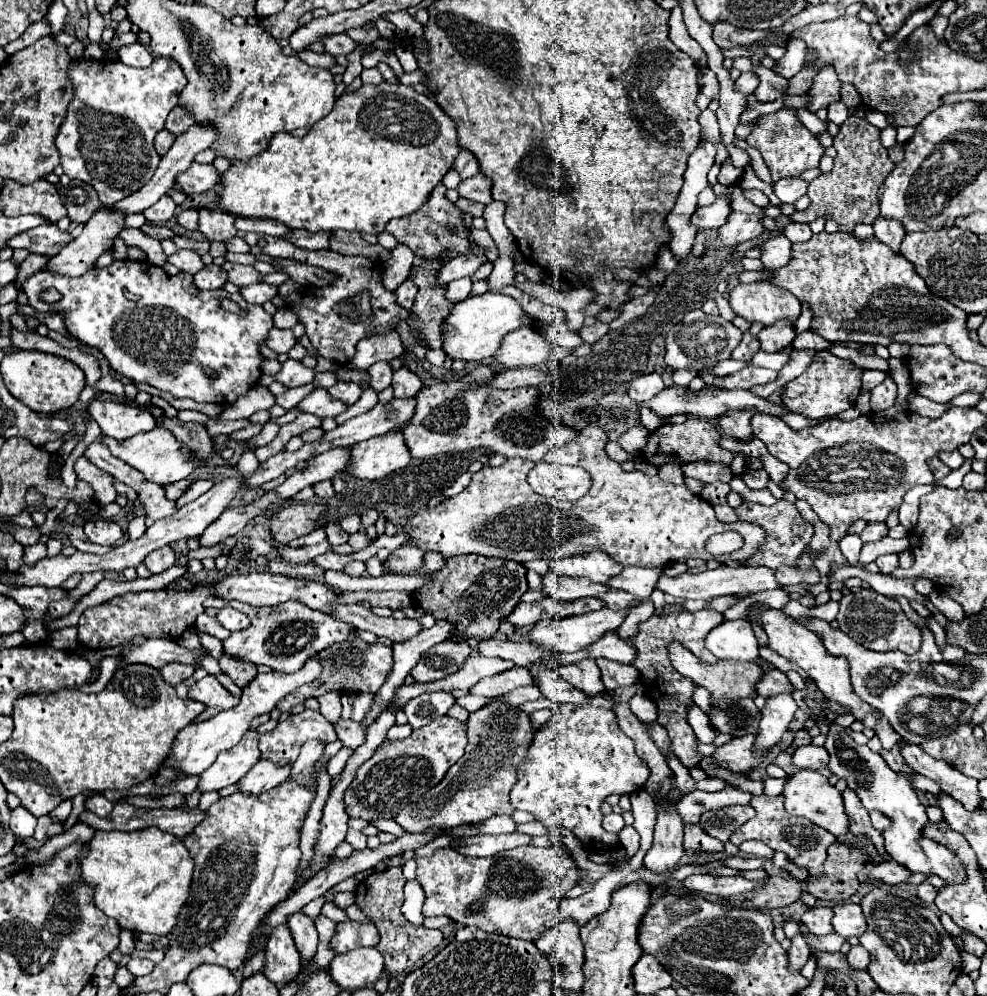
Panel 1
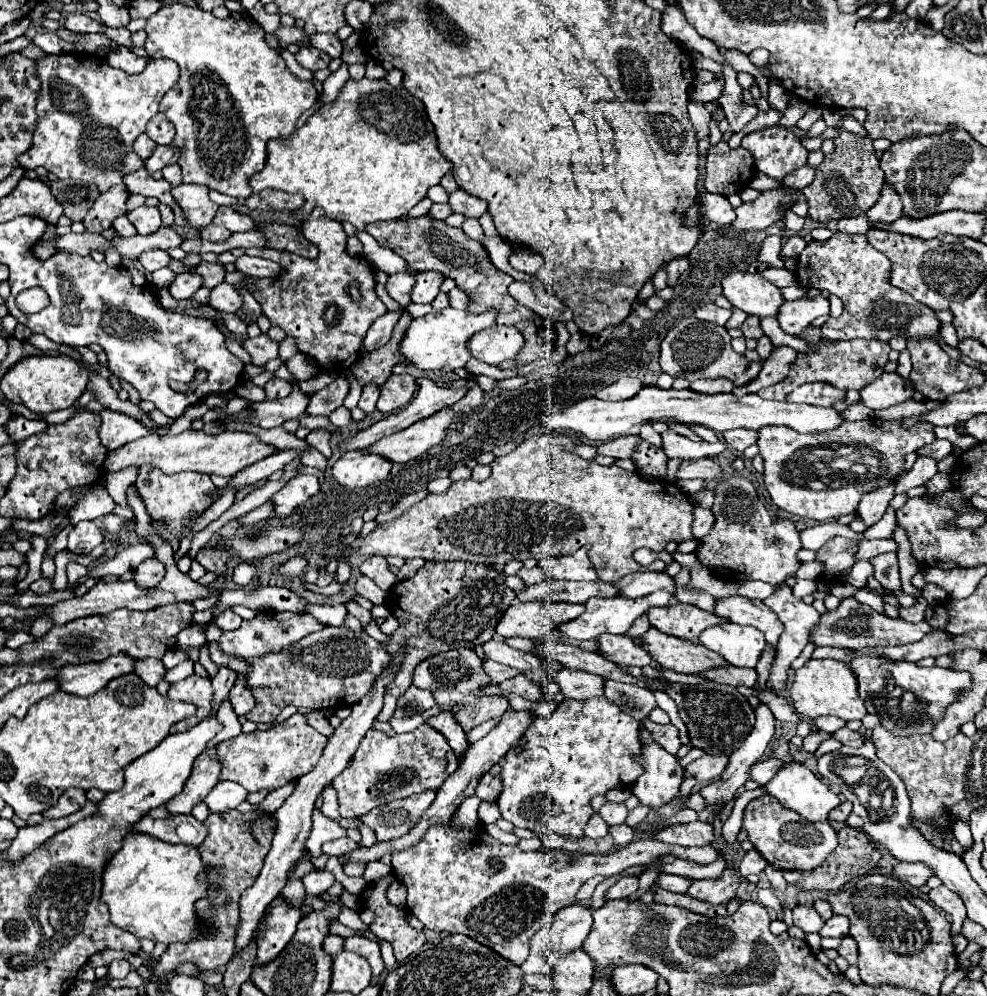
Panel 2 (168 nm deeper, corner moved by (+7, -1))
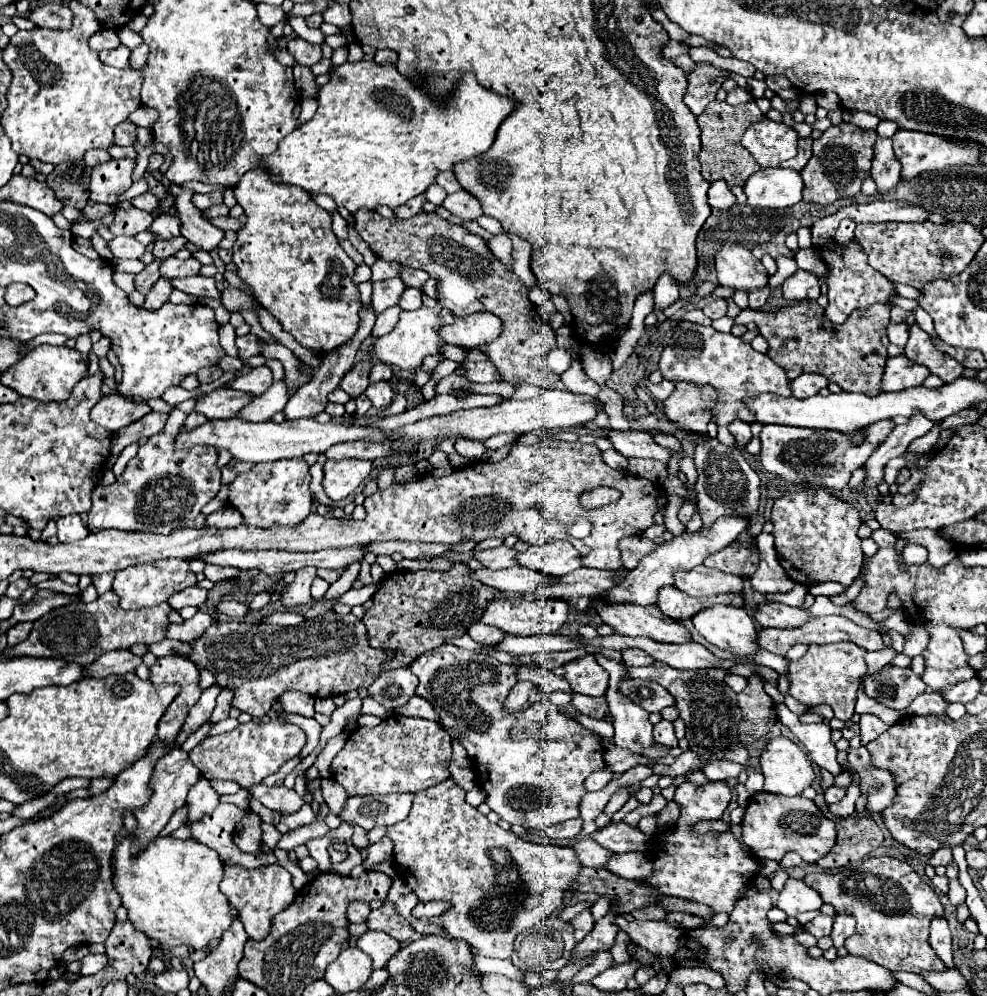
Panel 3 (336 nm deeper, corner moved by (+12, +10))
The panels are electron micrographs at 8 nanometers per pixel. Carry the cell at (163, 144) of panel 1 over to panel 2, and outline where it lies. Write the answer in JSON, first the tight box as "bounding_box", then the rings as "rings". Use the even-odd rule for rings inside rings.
{"bounding_box":[133,134,157,160],"rings":[[[141,134],[141,138],[137,138],[137,142],[133,144],[133,150],[137,150],[137,154],[139,154],[143,160],[147,160],[147,158],[153,154],[155,148],[157,148],[157,144],[155,144],[147,134]]]}

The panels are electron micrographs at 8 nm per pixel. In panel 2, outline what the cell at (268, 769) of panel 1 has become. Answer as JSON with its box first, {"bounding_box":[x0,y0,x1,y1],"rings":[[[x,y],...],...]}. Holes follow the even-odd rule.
{"bounding_box":[205,780,247,812],"rings":[[[223,780],[219,782],[205,798],[205,804],[209,806],[211,812],[221,812],[221,810],[231,810],[237,808],[241,802],[247,798],[247,790],[233,780]]]}

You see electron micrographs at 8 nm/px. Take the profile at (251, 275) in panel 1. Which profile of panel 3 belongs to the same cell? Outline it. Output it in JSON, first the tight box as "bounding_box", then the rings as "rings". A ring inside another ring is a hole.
{"bounding_box":[160,257,202,279],"rings":[[[168,257],[160,263],[160,273],[162,273],[162,277],[168,277],[168,279],[172,279],[172,277],[190,277],[190,275],[196,275],[200,271],[200,267],[202,265],[192,257],[186,259],[186,261],[176,259],[176,257]]]}

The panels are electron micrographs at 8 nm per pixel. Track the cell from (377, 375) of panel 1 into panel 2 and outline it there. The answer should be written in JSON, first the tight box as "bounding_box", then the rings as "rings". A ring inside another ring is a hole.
{"bounding_box":[359,384,379,414],"rings":[[[369,384],[363,388],[363,394],[361,394],[361,400],[359,400],[359,408],[367,414],[371,414],[375,410],[375,404],[379,400],[379,388],[375,384]]]}

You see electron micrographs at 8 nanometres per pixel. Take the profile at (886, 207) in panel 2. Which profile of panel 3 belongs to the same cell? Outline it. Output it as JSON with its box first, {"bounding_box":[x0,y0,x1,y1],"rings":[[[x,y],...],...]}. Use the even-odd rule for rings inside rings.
{"bounding_box":[872,137,900,193],"rings":[[[878,137],[874,143],[874,157],[872,157],[872,179],[878,185],[880,193],[888,193],[900,181],[900,161],[894,155],[892,139]]]}

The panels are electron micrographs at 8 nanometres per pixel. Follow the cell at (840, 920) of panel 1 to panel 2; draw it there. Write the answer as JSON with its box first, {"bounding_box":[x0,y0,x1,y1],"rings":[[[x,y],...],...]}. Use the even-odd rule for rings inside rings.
{"bounding_box":[819,914,849,938],"rings":[[[839,914],[831,916],[831,918],[825,922],[825,926],[819,930],[819,934],[821,934],[823,938],[827,938],[827,936],[833,936],[833,938],[845,938],[847,932],[849,932],[849,918],[839,916]]]}

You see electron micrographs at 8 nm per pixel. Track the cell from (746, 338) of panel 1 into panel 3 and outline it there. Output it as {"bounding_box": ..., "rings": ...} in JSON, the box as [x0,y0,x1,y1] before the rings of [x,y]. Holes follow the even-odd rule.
{"bounding_box":[750,285,770,309],"rings":[[[766,285],[764,289],[756,289],[756,291],[750,291],[750,307],[752,309],[762,309],[766,305],[766,299],[770,295],[770,287]]]}

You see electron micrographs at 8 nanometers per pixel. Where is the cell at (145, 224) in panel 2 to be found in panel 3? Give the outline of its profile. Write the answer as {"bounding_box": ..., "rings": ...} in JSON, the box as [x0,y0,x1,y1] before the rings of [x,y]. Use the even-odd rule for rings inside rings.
{"bounding_box":[108,207,154,237],"rings":[[[118,207],[116,213],[114,213],[114,221],[108,229],[114,237],[116,235],[134,237],[136,233],[146,231],[152,225],[152,221],[154,221],[154,217],[148,211],[142,211],[142,209],[136,209],[136,207],[130,207],[128,211],[124,211],[124,209]]]}

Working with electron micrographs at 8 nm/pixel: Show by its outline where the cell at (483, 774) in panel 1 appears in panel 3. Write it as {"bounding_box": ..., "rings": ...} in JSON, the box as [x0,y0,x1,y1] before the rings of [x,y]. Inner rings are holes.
{"bounding_box":[340,795,414,831],"rings":[[[364,795],[348,797],[340,819],[370,831],[378,825],[394,825],[408,817],[414,795]]]}

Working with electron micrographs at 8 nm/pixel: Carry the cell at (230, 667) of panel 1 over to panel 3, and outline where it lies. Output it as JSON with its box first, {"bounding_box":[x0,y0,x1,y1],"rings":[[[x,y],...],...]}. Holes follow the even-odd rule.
{"bounding_box":[210,691,232,723],"rings":[[[222,691],[222,693],[218,695],[218,699],[216,699],[216,707],[214,707],[212,717],[210,717],[212,723],[218,723],[220,719],[226,719],[226,717],[228,717],[230,701],[232,701],[232,693],[230,693],[230,691]]]}

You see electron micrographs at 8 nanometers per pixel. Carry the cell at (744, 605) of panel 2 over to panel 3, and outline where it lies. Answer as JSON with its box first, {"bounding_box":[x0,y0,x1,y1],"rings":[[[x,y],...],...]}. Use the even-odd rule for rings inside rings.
{"bounding_box":[674,565,742,597],"rings":[[[698,565],[690,571],[674,571],[674,587],[692,597],[710,597],[722,593],[742,593],[742,577]]]}

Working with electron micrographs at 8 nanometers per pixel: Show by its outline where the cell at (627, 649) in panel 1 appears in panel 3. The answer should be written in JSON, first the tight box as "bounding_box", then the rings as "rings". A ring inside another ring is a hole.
{"bounding_box":[622,649,654,667],"rings":[[[636,649],[624,651],[622,659],[628,667],[648,667],[648,665],[654,663],[654,659],[650,655],[644,655],[644,651],[636,651]]]}

